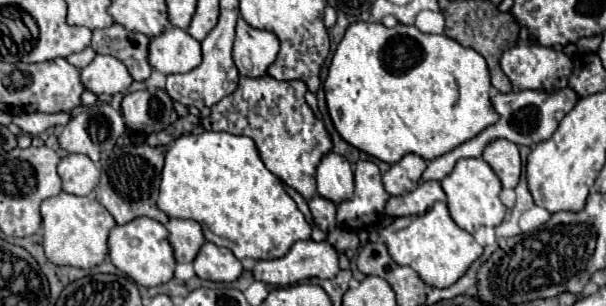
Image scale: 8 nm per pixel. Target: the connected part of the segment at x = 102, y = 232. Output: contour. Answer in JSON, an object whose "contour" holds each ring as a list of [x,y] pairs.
{"contour":[[[61,192],[53,198],[47,198],[41,204],[41,216],[43,216],[43,230],[45,230],[43,248],[45,248],[45,256],[53,264],[87,270],[99,266],[107,258],[109,230],[117,222],[93,196],[73,196]]]}

